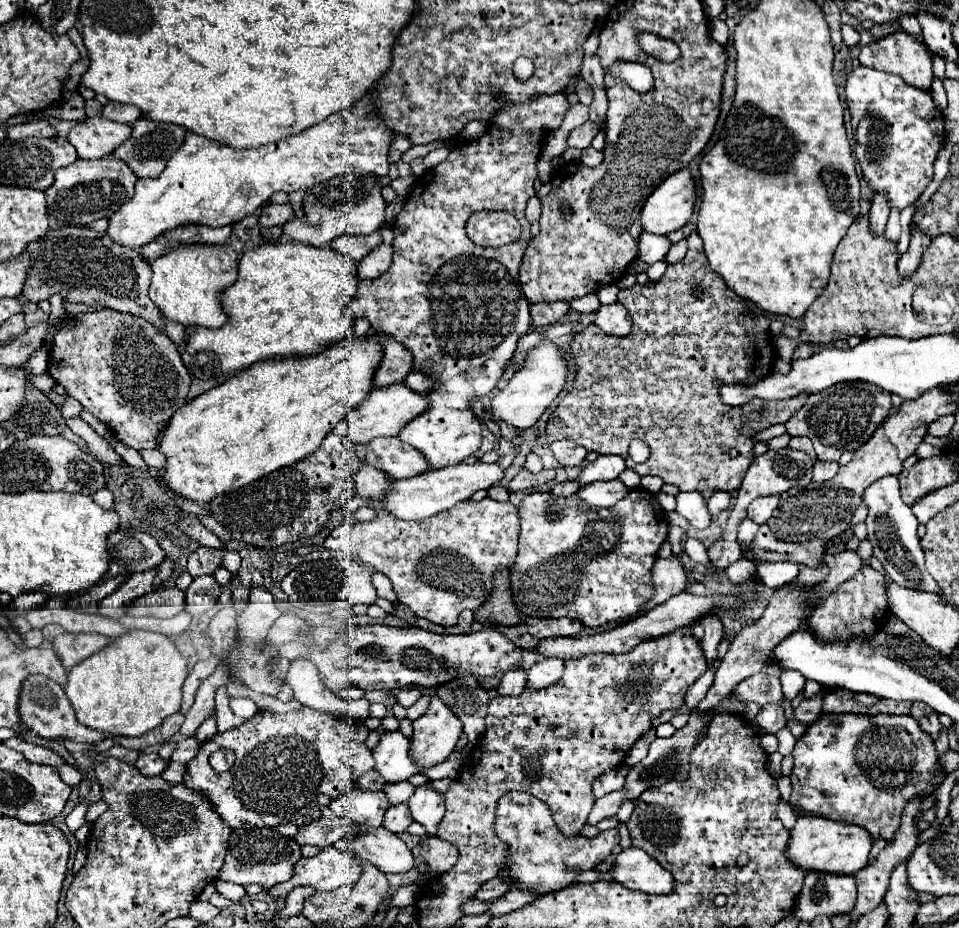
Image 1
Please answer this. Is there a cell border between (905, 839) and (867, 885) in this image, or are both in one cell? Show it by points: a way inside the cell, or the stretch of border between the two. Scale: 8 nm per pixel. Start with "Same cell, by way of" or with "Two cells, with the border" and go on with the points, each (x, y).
Same cell, by way of (869, 879)

